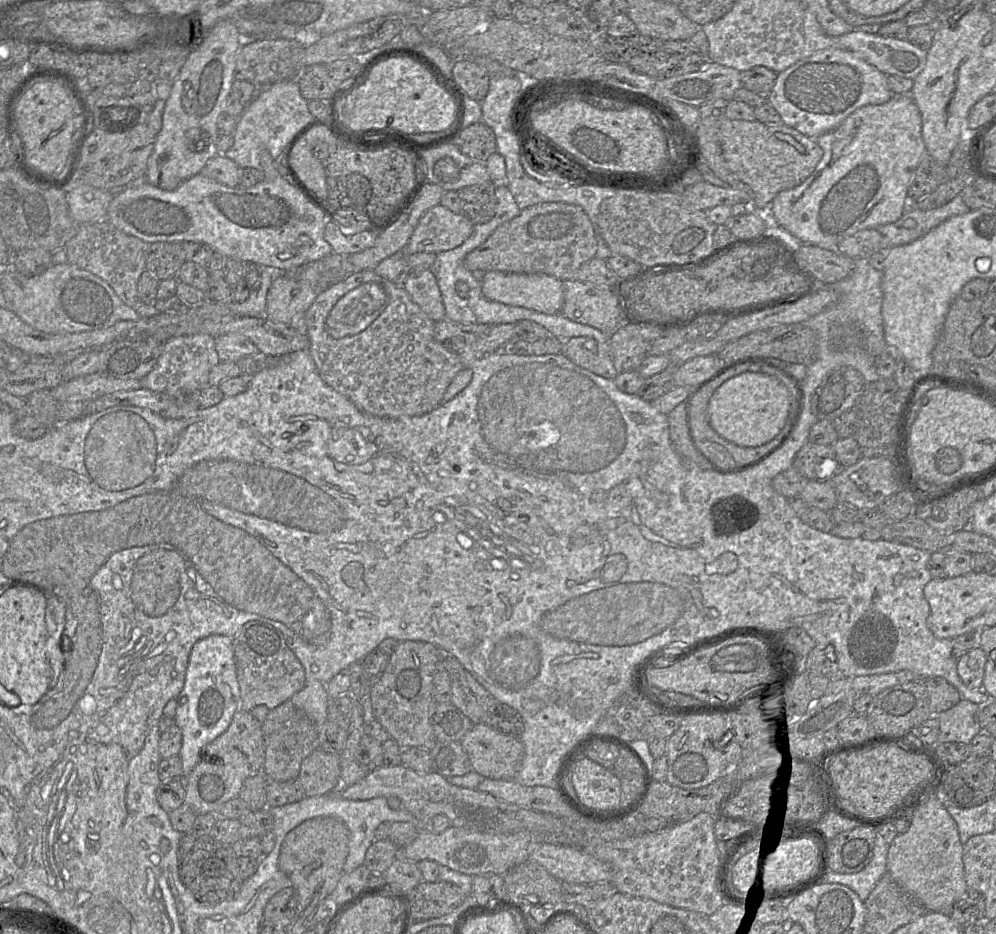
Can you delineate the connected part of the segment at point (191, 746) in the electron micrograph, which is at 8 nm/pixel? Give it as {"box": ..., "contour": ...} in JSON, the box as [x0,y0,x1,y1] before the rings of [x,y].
{"box":[176,635,240,778],"contour":[[[210,635],[198,640],[192,647],[184,687],[178,697],[176,723],[182,731],[182,747],[179,757],[182,761],[182,778],[186,778],[198,762],[203,748],[221,735],[230,725],[232,718],[240,710],[240,688],[237,680],[233,639],[224,635]]]}

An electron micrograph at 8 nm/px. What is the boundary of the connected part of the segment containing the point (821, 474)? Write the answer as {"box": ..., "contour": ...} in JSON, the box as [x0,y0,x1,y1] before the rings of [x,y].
{"box":[793,442,845,481],"contour":[[[807,442],[796,454],[793,469],[811,481],[831,481],[845,467],[839,462],[833,445]]]}

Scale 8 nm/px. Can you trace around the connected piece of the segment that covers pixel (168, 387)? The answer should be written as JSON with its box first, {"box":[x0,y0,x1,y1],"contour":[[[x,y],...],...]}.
{"box":[141,333,220,400],"contour":[[[199,333],[173,337],[164,343],[155,367],[141,380],[142,387],[165,393],[178,400],[187,394],[208,387],[210,371],[220,362],[215,348],[215,338],[212,336]]]}

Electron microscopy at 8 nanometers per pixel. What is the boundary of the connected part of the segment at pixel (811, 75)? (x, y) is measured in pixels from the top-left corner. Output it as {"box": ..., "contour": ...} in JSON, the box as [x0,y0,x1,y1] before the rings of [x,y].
{"box":[767,48,893,139],"contour":[[[827,48],[777,73],[767,101],[779,113],[785,125],[817,139],[836,129],[858,108],[889,101],[893,93],[888,88],[887,76],[855,52]]]}

